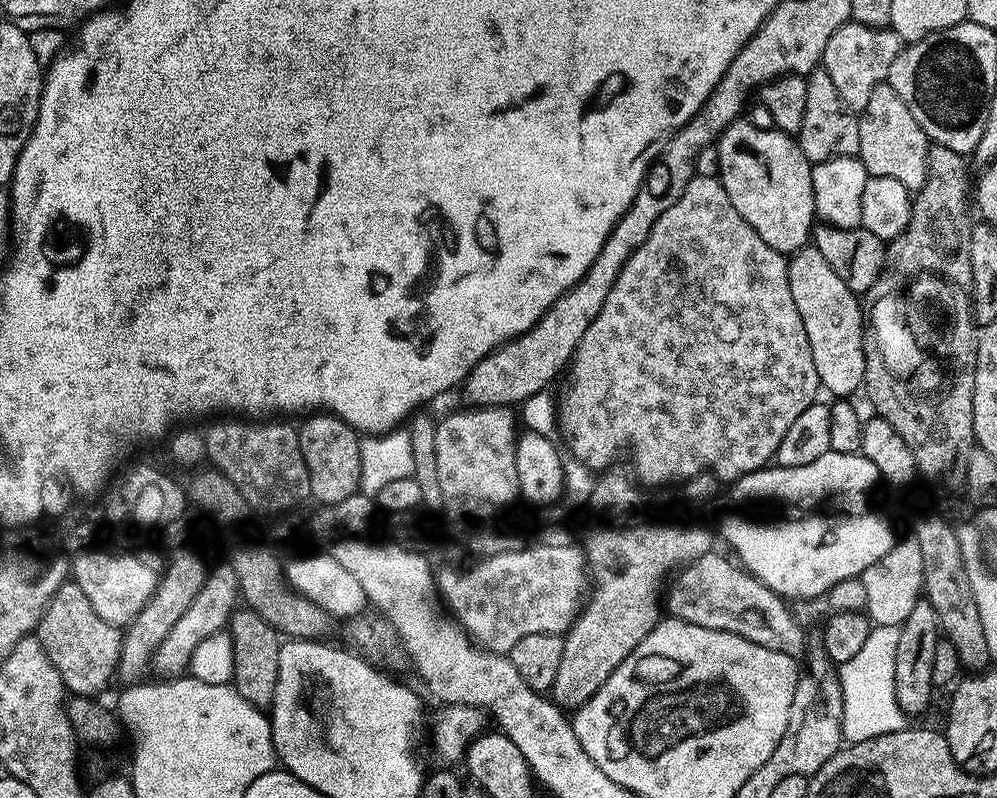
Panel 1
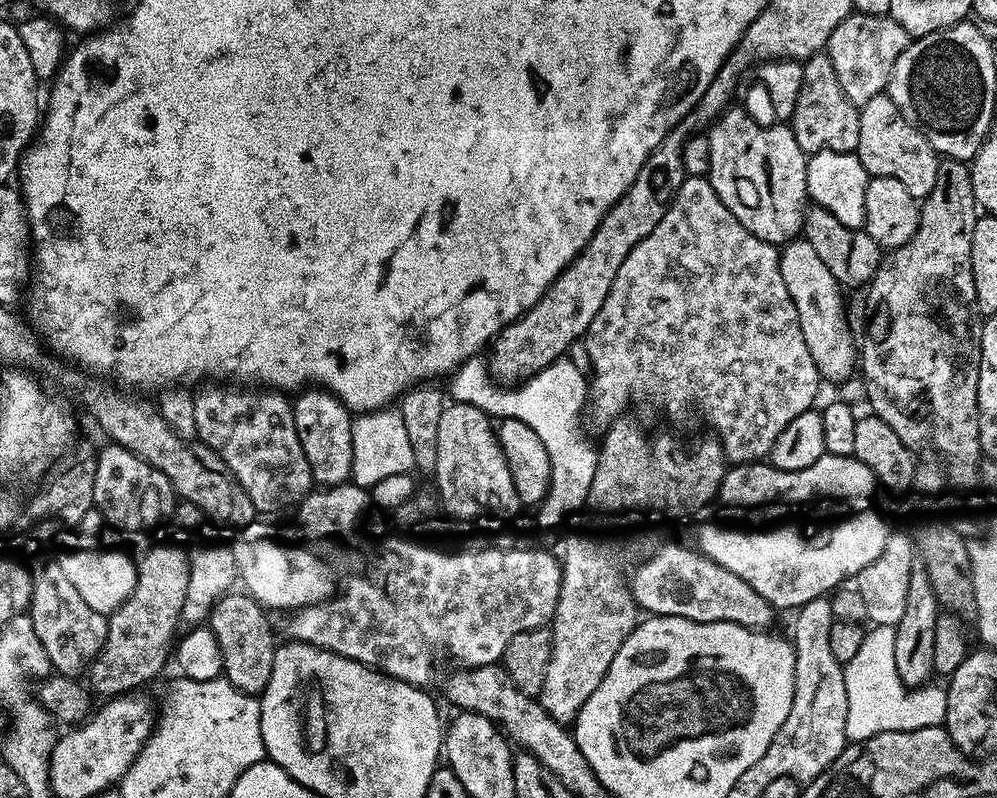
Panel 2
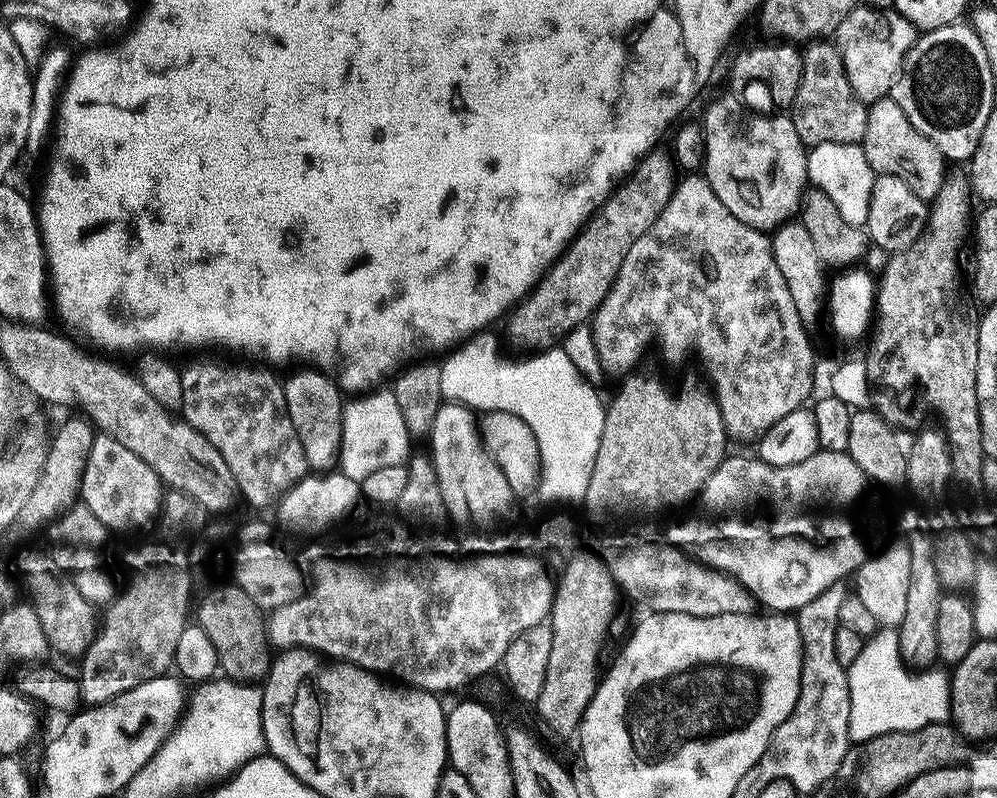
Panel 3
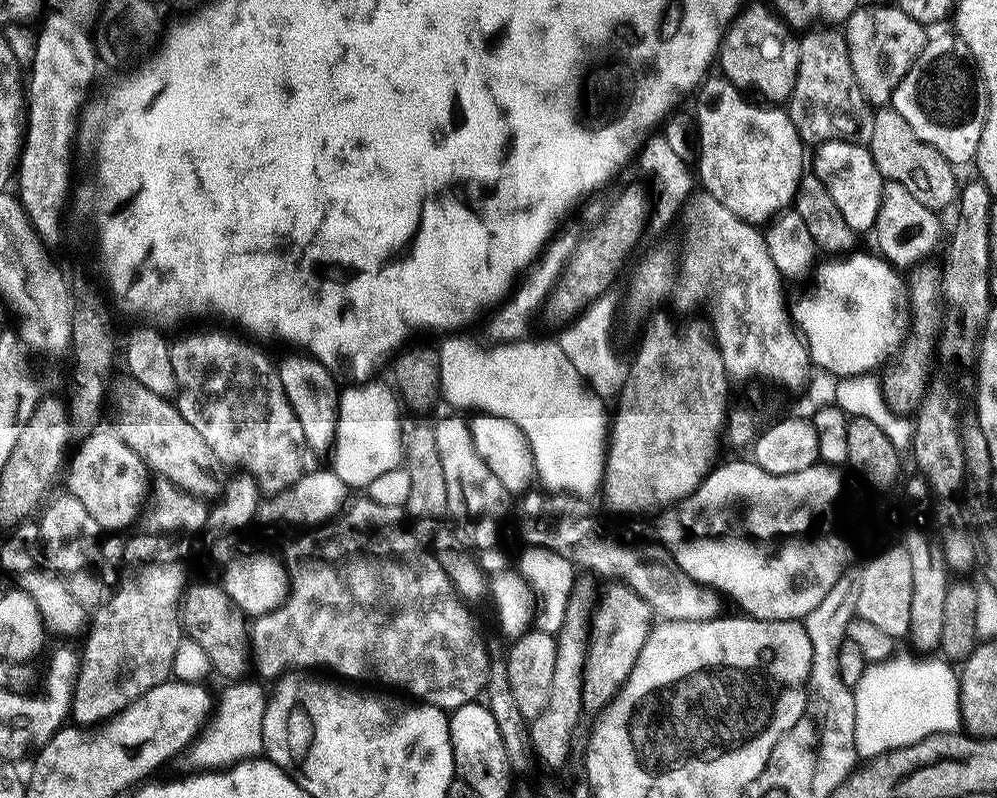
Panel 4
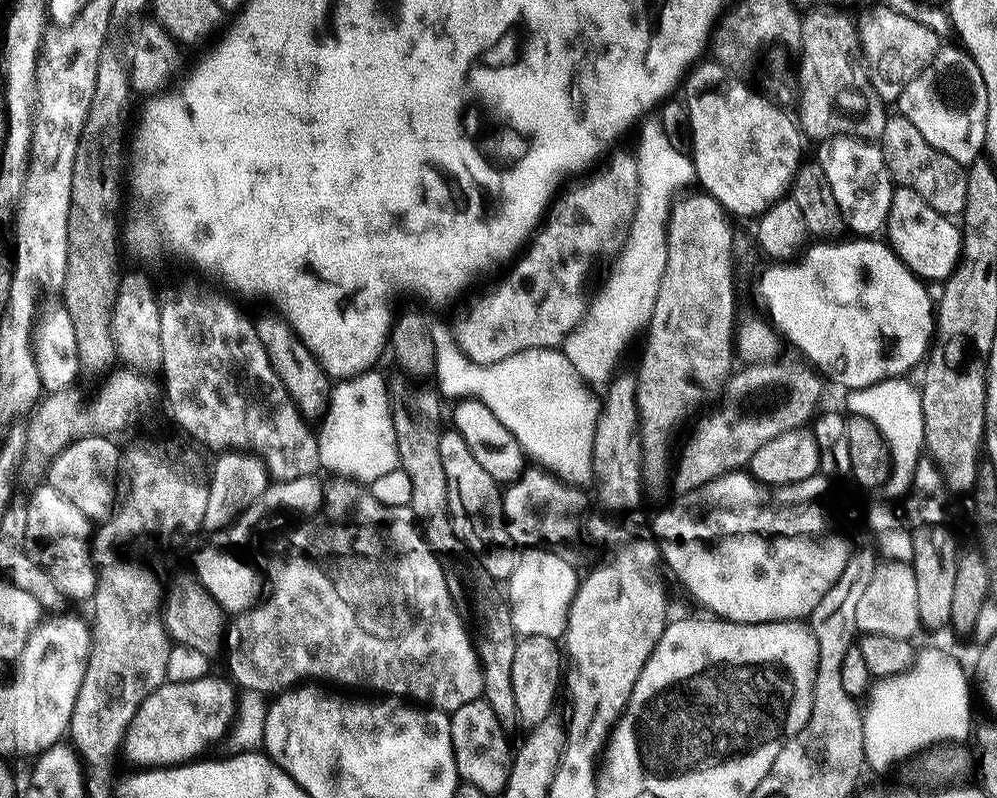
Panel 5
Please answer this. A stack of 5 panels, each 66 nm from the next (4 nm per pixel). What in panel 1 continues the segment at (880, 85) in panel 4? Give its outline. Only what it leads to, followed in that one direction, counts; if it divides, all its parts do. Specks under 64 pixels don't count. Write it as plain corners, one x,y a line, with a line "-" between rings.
849,22
834,30
834,38
826,42
822,67
830,74
830,82
838,89
844,107
859,114
874,95
874,86
885,83
894,58
900,53
900,35
891,27
872,28
869,25

